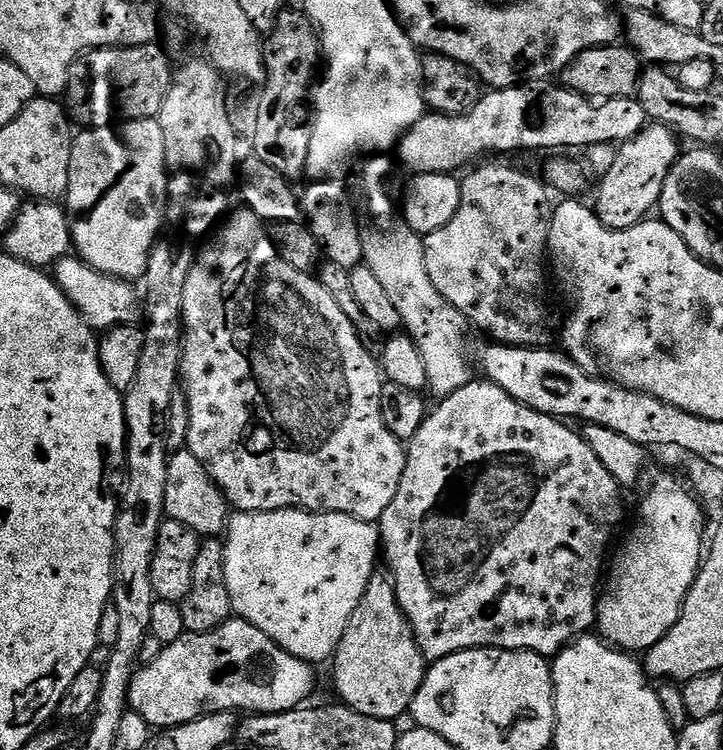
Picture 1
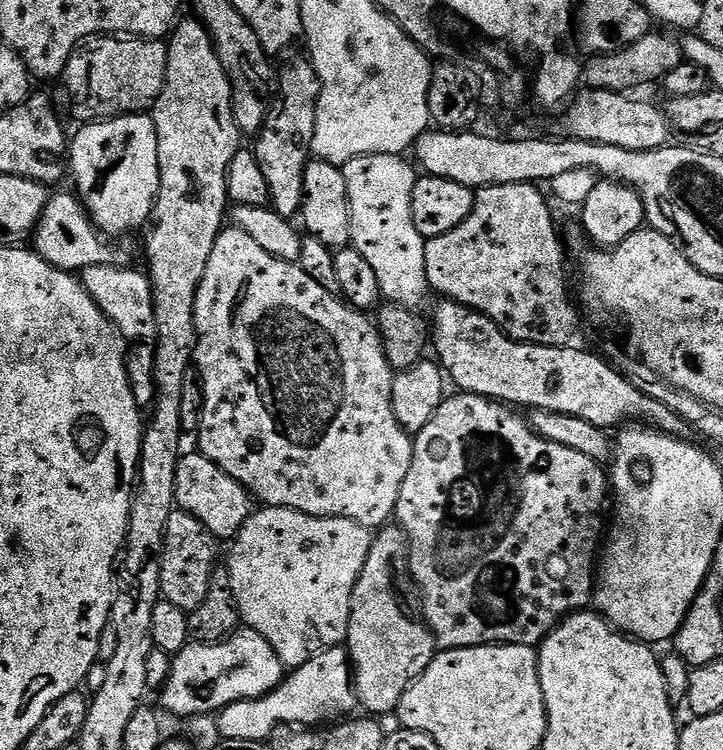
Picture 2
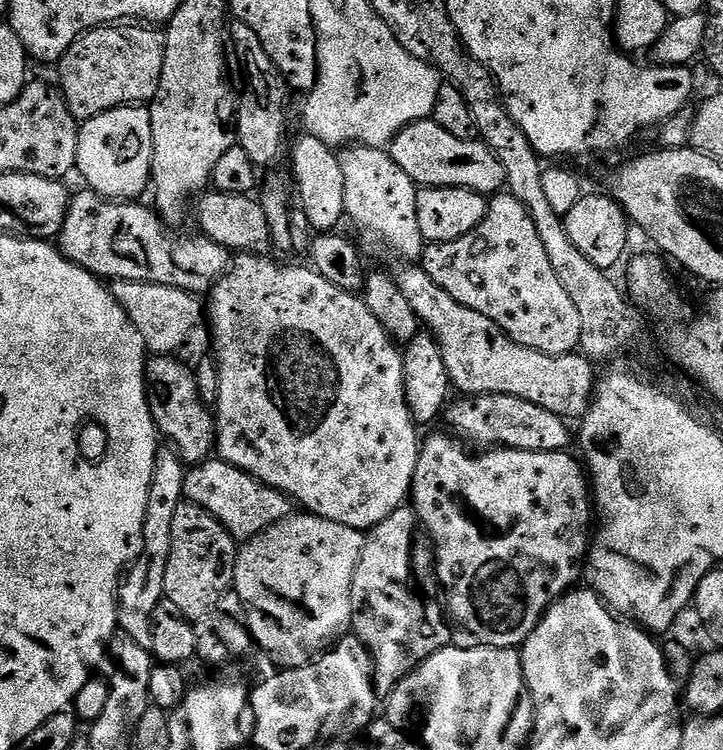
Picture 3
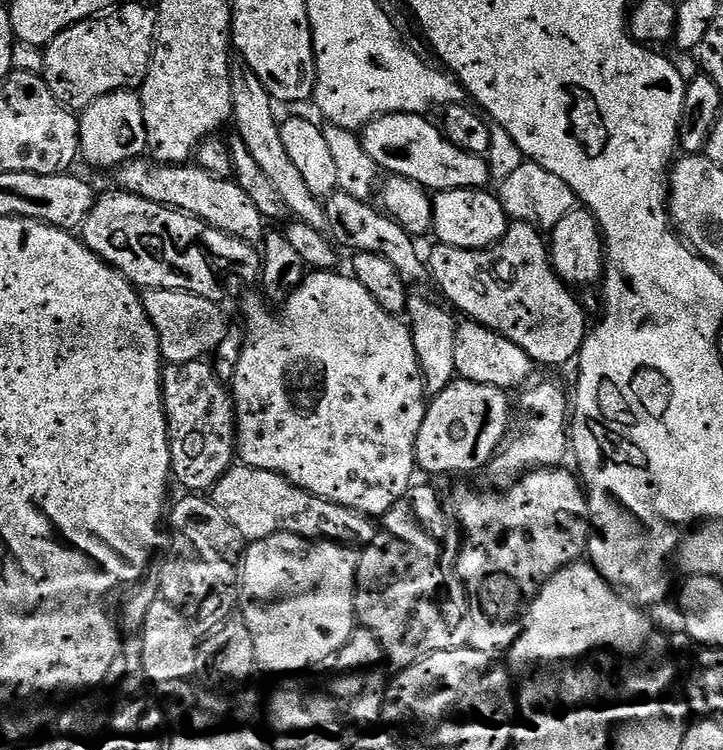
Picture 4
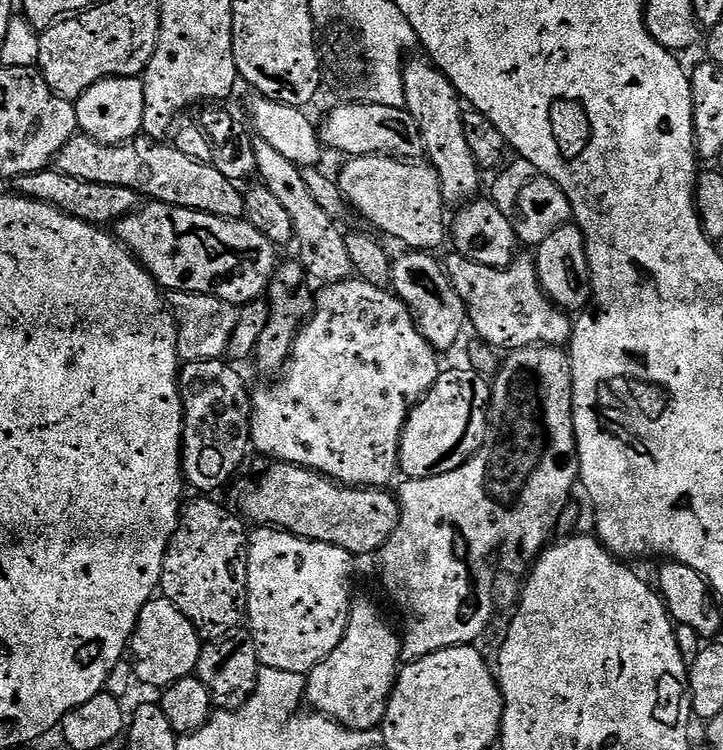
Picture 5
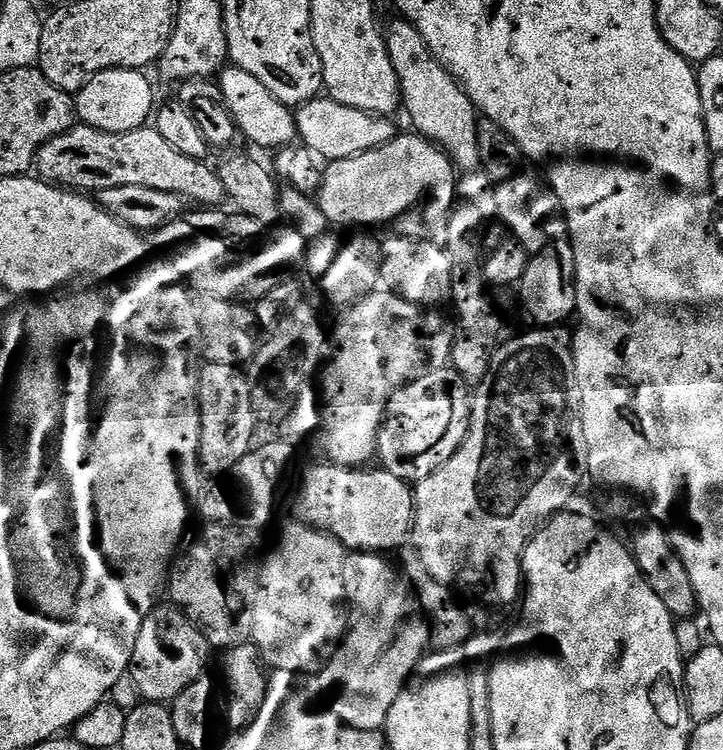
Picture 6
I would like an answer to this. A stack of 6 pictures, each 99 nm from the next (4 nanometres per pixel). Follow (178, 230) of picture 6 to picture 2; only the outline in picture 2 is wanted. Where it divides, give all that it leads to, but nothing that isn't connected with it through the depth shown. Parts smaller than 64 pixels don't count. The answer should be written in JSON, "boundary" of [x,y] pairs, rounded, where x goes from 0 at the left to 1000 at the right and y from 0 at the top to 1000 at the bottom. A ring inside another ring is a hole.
{"boundary":[[[73,255],[68,260],[64,280],[58,280],[58,291],[50,297],[50,308],[41,320],[47,335],[69,349],[69,355],[101,365],[109,365],[124,355],[170,353],[177,341],[176,333],[166,327],[170,324],[145,315],[127,297],[122,279],[112,272],[109,261],[94,256]]]}

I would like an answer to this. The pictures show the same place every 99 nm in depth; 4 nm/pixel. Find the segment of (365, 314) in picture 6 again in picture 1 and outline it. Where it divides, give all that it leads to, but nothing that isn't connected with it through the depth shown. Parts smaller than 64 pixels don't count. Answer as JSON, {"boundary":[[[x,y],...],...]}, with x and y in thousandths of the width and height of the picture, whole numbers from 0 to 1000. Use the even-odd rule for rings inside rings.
{"boundary":[[[336,275],[328,277],[328,283],[325,280],[317,281],[308,289],[303,303],[286,316],[285,324],[272,335],[271,347],[266,351],[266,359],[257,371],[257,381],[252,387],[254,465],[252,467],[252,483],[249,484],[249,504],[252,520],[260,527],[260,540],[263,541],[263,573],[260,575],[259,601],[266,603],[268,611],[274,611],[274,616],[279,616],[279,621],[285,621],[285,632],[290,632],[295,643],[310,655],[310,663],[315,665],[317,673],[326,683],[378,683],[391,677],[418,677],[422,683],[466,683],[467,685],[484,685],[497,693],[524,696],[528,685],[534,685],[534,675],[539,675],[539,669],[545,669],[545,659],[550,659],[550,648],[559,631],[562,597],[555,587],[545,584],[545,579],[539,579],[539,573],[534,573],[534,563],[528,563],[528,515],[534,507],[527,497],[521,476],[509,469],[506,461],[501,461],[484,424],[479,424],[479,419],[473,419],[473,413],[467,413],[467,403],[462,403],[462,397],[456,392],[451,392],[451,387],[444,381],[441,372],[436,367],[407,360],[407,355],[401,355],[401,349],[391,347],[382,329],[376,327],[375,313],[368,308],[362,295],[343,277]]]}

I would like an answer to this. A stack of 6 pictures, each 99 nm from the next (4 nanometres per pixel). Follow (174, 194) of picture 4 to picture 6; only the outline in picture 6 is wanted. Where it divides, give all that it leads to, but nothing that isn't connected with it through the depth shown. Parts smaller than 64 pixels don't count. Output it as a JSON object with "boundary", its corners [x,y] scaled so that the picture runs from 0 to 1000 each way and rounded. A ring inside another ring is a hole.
{"boundary":[[[108,163],[97,173],[69,184],[57,195],[50,207],[47,229],[68,245],[95,253],[115,253],[122,259],[152,248],[207,248],[207,253],[239,256],[256,268],[272,267],[277,275],[304,275],[313,267],[307,237],[303,228],[290,220],[281,213],[257,211],[257,205],[246,205],[246,200],[241,200],[241,195],[235,195],[235,189],[230,189],[230,184],[224,184],[224,179],[219,179],[210,168],[187,171],[178,176],[142,176]]]}

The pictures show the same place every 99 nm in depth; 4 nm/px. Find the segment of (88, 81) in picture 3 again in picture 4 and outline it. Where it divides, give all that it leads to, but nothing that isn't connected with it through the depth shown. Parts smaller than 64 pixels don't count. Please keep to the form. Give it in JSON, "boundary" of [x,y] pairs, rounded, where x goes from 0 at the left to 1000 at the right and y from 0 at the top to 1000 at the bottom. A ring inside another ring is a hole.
{"boundary":[[[167,4],[148,19],[115,27],[80,45],[59,65],[59,104],[90,144],[115,147],[154,123],[192,119],[210,81],[216,52],[214,9]]]}

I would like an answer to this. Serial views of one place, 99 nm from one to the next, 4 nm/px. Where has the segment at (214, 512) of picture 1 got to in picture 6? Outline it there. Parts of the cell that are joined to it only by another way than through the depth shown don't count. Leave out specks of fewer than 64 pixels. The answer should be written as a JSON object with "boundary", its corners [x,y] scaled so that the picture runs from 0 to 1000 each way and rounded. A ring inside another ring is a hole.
{"boundary":[[[447,617],[422,627],[420,636],[415,640],[415,652],[409,656],[409,668],[404,672],[404,683],[409,687],[405,689],[425,704],[437,704],[454,715],[461,715],[477,732],[490,736],[542,739],[557,731],[564,723],[566,712],[570,711],[573,685],[573,656],[566,641],[545,637],[545,632],[531,628],[524,621],[474,624],[470,619]]]}

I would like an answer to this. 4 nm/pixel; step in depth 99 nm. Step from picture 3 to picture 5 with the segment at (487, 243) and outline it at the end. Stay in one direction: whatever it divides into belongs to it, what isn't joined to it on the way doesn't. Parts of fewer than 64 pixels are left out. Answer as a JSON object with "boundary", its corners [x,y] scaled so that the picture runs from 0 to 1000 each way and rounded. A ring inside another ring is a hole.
{"boundary":[[[625,339],[621,347],[613,348],[614,360],[620,364],[628,387],[633,387],[633,397],[647,409],[647,425],[651,436],[658,436],[658,443],[668,457],[682,465],[707,467],[711,464],[732,464],[734,459],[759,459],[768,464],[784,460],[791,451],[793,423],[759,397],[744,376],[741,348],[734,340],[715,340],[703,357],[679,357],[656,349],[640,339]]]}

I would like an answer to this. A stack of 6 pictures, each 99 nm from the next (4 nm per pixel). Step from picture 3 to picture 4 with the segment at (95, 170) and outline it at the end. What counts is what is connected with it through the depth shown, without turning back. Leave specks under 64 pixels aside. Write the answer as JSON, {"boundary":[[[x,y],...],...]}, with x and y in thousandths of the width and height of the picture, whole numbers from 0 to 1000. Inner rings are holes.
{"boundary":[[[187,121],[154,123],[115,145],[111,163],[111,208],[133,224],[159,227],[177,213],[201,207],[205,196],[196,141]]]}

